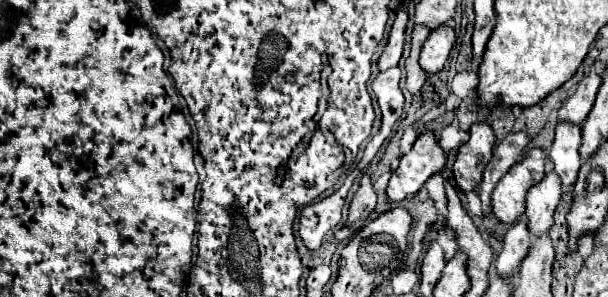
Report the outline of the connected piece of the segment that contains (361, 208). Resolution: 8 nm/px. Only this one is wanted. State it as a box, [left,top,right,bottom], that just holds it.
[345,174,377,230]

